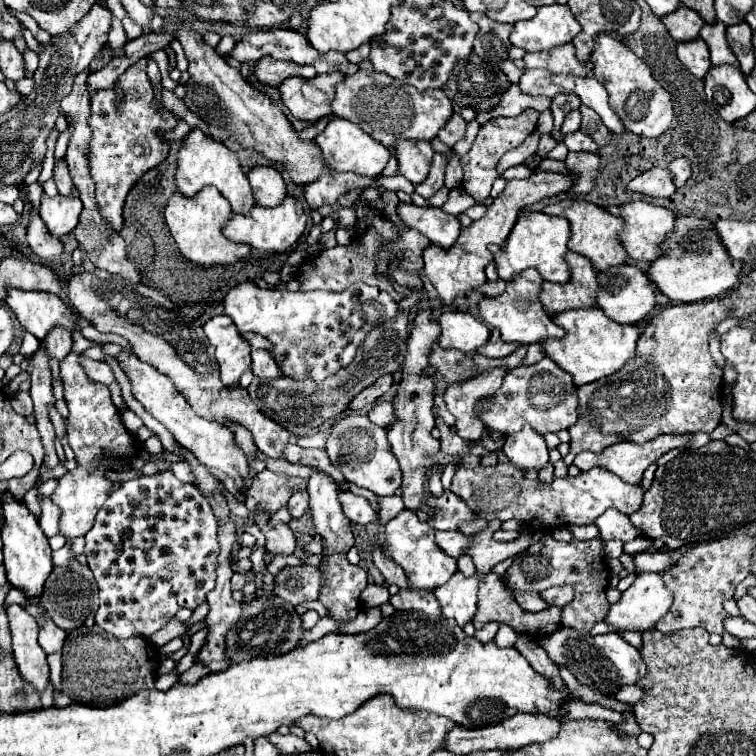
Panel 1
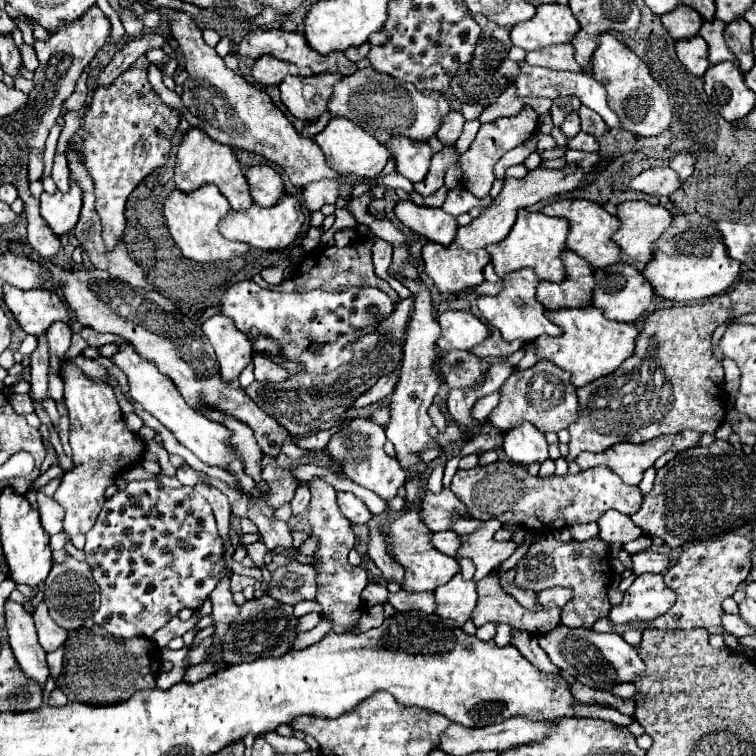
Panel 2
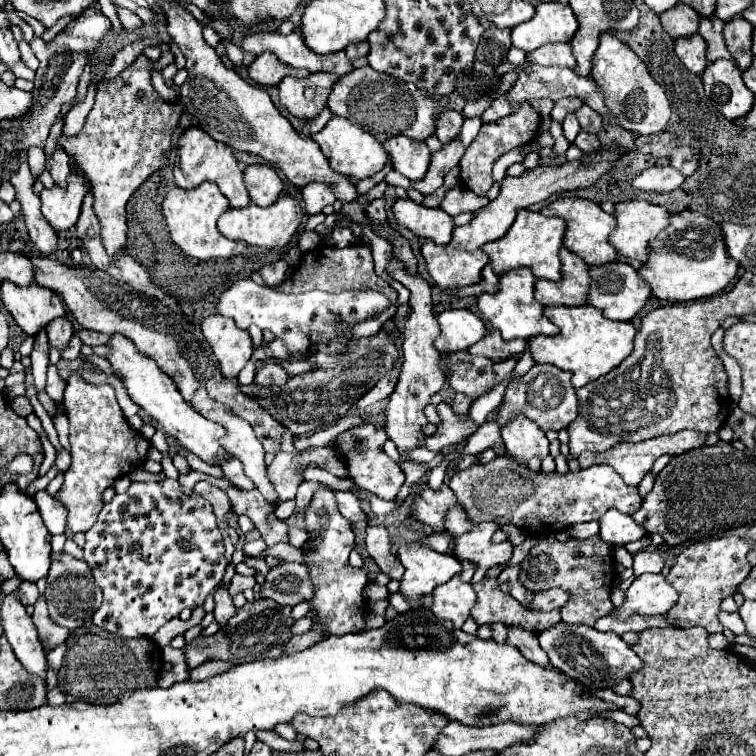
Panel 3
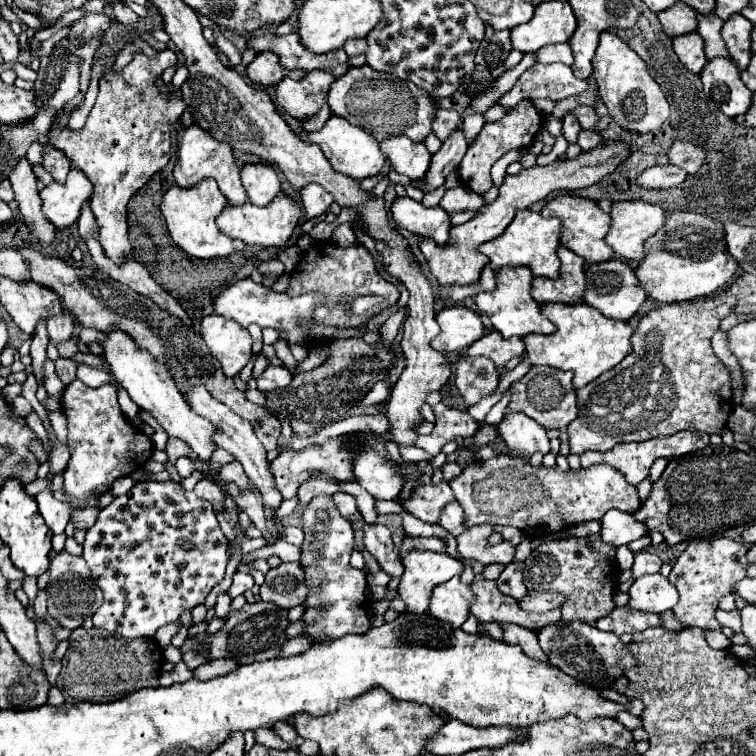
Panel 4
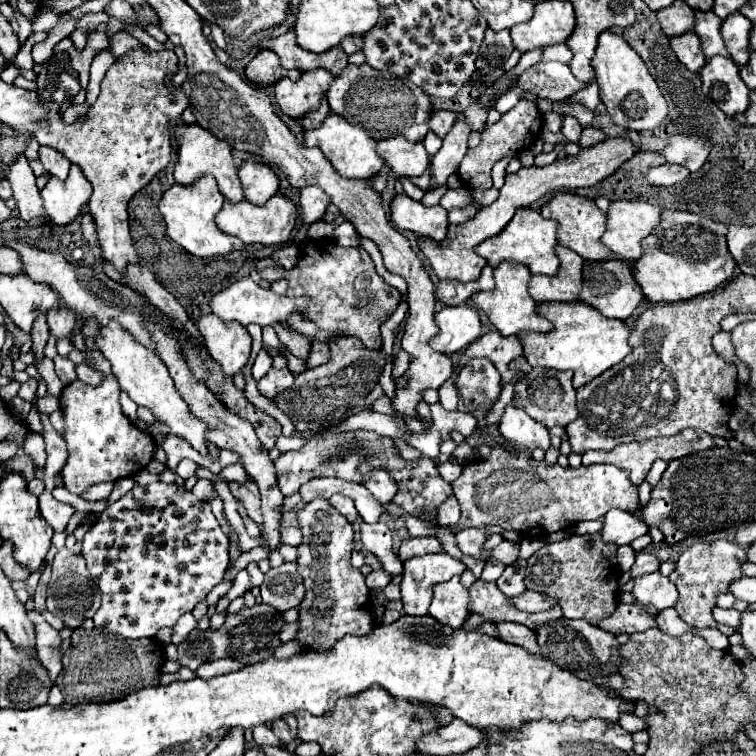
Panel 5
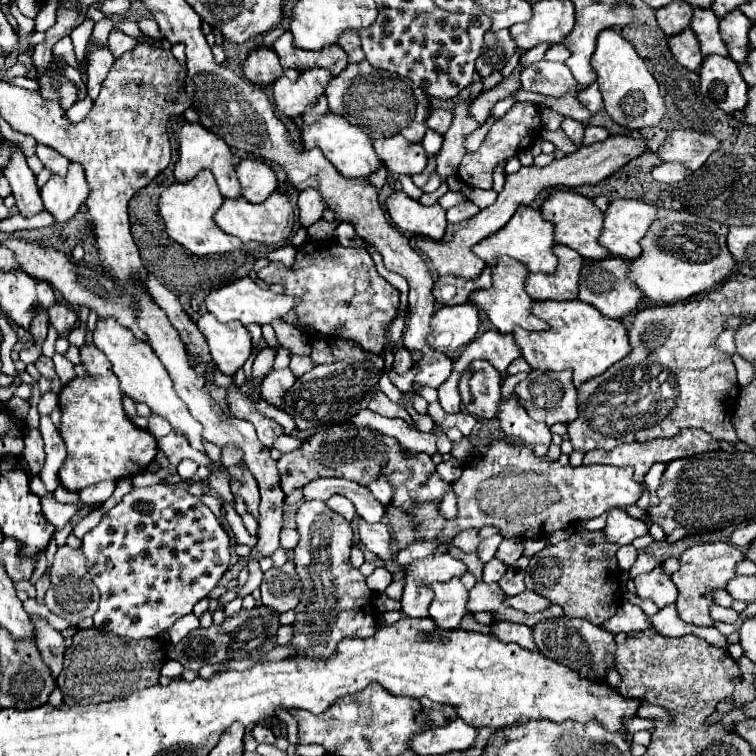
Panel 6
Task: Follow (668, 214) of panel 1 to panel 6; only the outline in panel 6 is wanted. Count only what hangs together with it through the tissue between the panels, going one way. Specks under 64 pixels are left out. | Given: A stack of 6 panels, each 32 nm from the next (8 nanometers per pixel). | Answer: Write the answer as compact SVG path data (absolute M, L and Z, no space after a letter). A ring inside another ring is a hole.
M612 200L604 212L604 230L600 244L614 256L636 260L640 256L640 240L656 220L658 208L640 200Z

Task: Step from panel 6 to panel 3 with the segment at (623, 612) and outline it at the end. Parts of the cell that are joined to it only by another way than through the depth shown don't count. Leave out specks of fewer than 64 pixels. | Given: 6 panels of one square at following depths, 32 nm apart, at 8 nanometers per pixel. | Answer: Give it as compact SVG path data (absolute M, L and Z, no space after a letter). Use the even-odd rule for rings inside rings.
M722 535L717 538L708 540L700 540L696 544L690 544L688 548L682 550L682 554L678 556L676 564L672 566L672 570L666 576L666 582L670 586L676 588L678 592L678 602L676 606L666 615L658 616L634 616L632 620L616 620L614 616L608 618L600 618L594 628L602 630L602 632L616 632L616 634L624 634L624 632L642 632L648 628L664 628L674 626L674 628L692 628L692 626L702 626L706 628L710 634L714 632L722 632L722 624L718 620L718 612L720 612L720 602L726 596L732 596L738 588L738 584L748 576L750 572L750 562L746 558L748 550L752 548L752 542L746 538L734 535Z

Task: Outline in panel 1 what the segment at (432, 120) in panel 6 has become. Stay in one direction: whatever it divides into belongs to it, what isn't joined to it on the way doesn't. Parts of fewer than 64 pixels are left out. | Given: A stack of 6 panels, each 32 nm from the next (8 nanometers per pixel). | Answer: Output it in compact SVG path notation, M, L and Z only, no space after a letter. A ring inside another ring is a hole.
M454 114L452 120L446 124L446 128L440 130L440 136L438 136L438 138L440 138L444 144L448 144L448 146L452 148L458 140L464 138L464 128L466 128L466 122L464 122L458 114ZM456 122L460 122L460 124L456 126Z

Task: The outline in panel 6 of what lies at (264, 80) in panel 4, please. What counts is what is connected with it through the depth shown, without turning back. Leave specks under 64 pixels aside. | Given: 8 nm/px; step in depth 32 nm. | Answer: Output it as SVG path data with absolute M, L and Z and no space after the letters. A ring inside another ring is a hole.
M270 48L250 50L242 70L244 70L244 76L252 84L258 84L258 86L268 86L282 76L286 76L290 80L296 80L300 76L298 70L284 70L282 64L278 62L276 52L272 52Z

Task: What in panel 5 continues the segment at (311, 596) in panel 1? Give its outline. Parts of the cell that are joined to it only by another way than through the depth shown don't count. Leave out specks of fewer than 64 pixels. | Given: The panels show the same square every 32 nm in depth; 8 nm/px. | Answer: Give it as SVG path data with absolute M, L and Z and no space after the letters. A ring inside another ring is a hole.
M284 562L278 568L270 568L260 586L262 602L280 608L280 612L296 608L304 600L304 594L306 588L296 562Z

